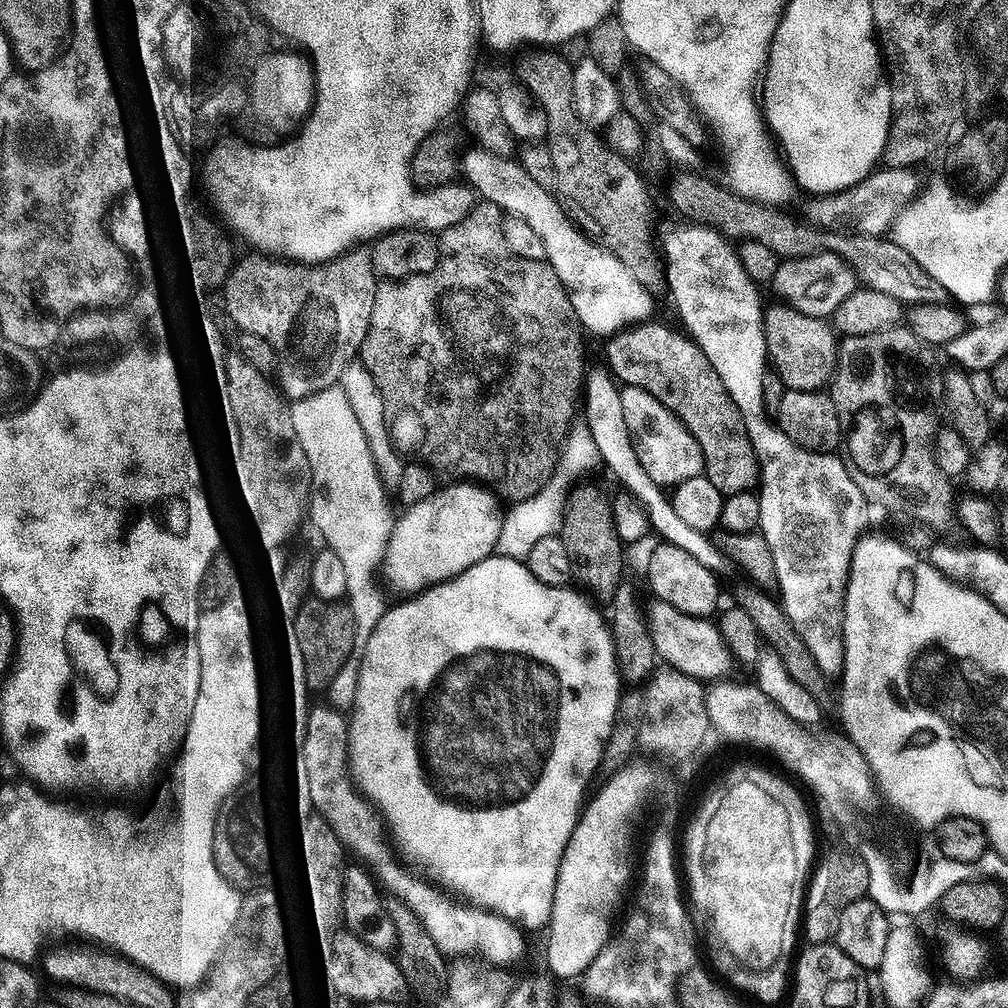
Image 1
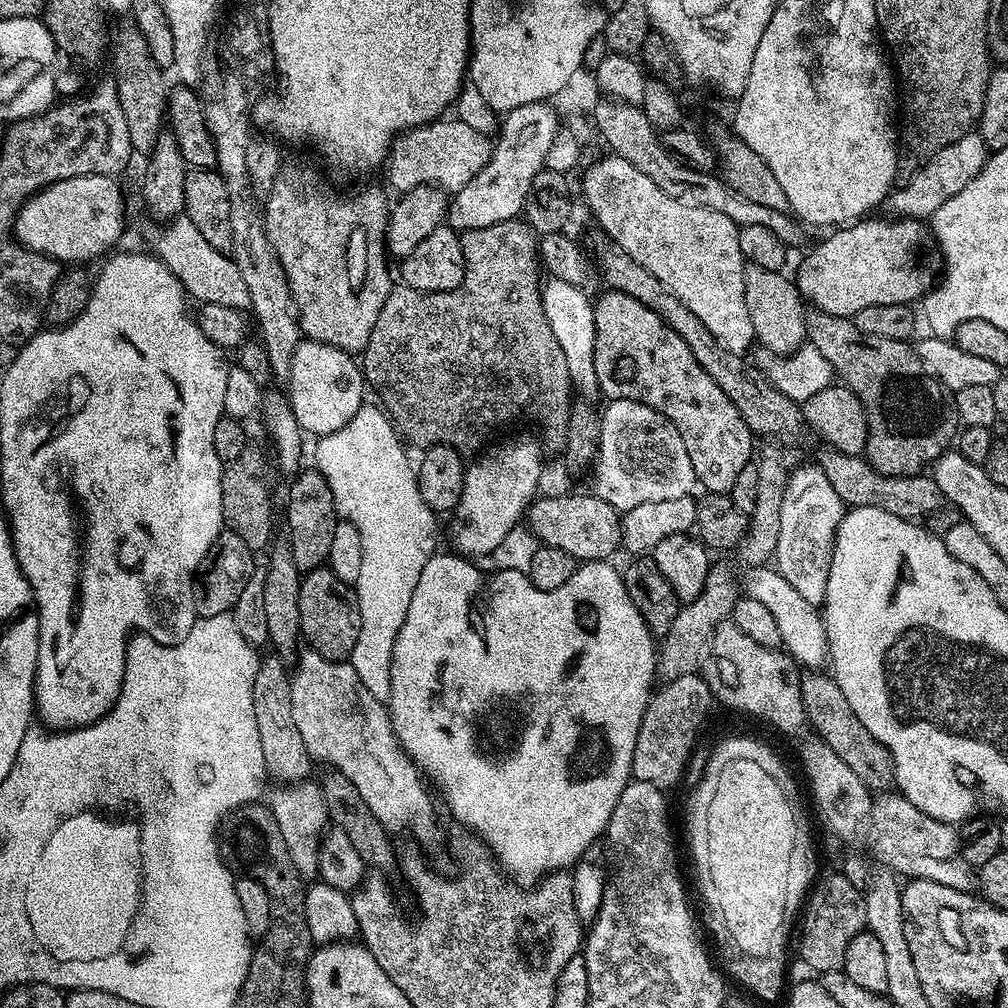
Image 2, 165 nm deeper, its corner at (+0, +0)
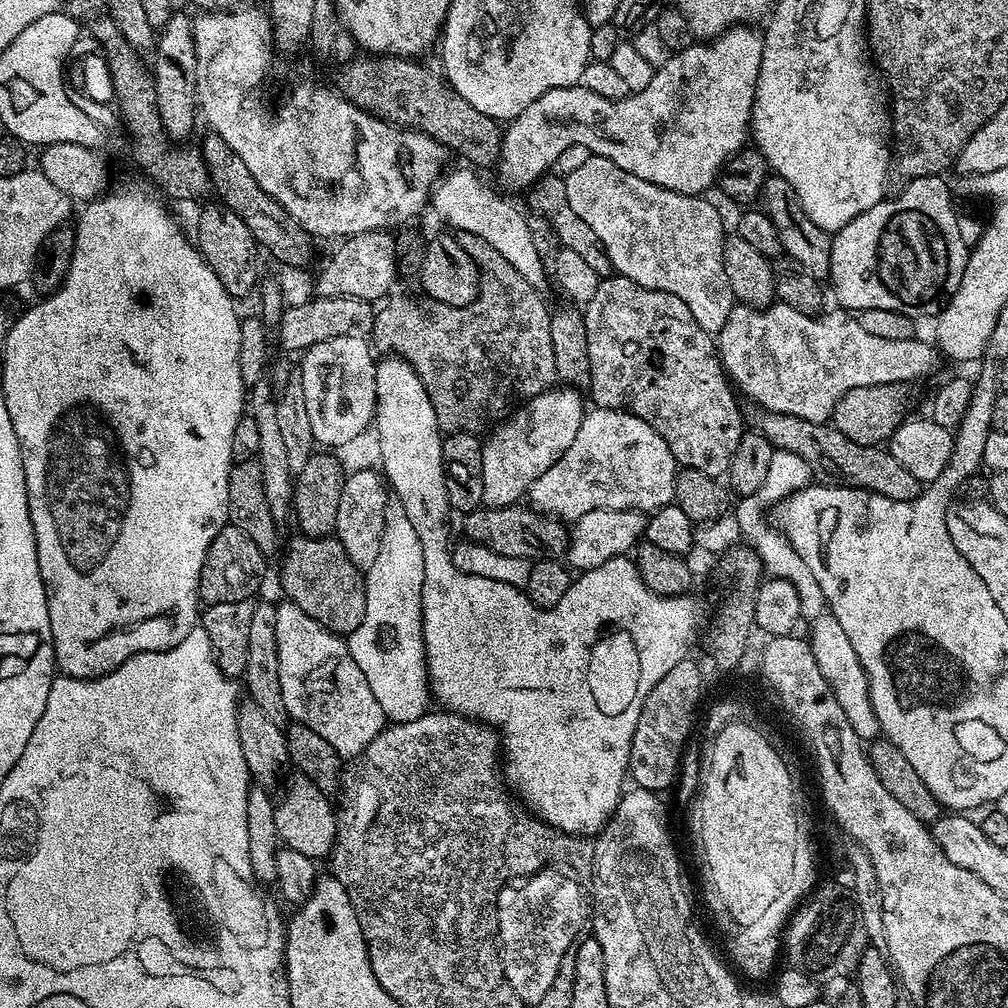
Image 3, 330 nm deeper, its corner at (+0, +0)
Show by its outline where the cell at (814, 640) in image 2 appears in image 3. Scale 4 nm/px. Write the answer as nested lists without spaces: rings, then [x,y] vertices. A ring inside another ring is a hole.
[[[816,614],[811,620],[810,643],[814,658],[818,662],[818,670],[822,670],[826,682],[834,690],[834,698],[838,698],[846,718],[850,718],[850,726],[854,726],[854,734],[858,734],[862,742],[875,741],[882,732],[880,723],[870,702],[866,670],[862,662],[858,662],[858,654],[854,654],[854,646],[850,646],[850,638],[846,638],[846,630],[842,630],[842,626],[838,626],[838,622],[830,614]]]

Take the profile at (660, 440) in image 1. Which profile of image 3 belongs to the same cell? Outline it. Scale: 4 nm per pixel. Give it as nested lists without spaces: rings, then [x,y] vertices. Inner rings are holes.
[[[593,407],[591,410],[585,411],[584,421],[582,426],[578,426],[578,435],[575,436],[570,450],[566,450],[566,454],[562,454],[562,458],[558,458],[558,462],[554,462],[554,466],[550,466],[550,470],[546,470],[546,474],[542,474],[542,478],[538,478],[530,485],[526,500],[537,512],[543,513],[545,516],[555,517],[561,522],[574,522],[578,518],[582,518],[582,514],[590,514],[590,510],[598,510],[599,508],[605,508],[606,510],[630,510],[631,512],[651,514],[657,508],[665,508],[667,504],[673,503],[677,471],[678,465],[674,454],[670,454],[670,446],[666,446],[662,434],[658,434],[658,430],[654,430],[646,422],[642,422],[642,418],[638,418],[630,411],[619,408]]]

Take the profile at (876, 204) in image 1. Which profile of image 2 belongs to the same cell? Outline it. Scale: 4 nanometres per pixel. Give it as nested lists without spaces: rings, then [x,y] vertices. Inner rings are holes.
[[[979,134],[958,138],[958,142],[931,153],[925,159],[928,161],[904,185],[901,183],[889,195],[886,201],[887,207],[892,207],[897,217],[927,221],[946,202],[950,202],[950,198],[954,198],[954,194],[958,194],[958,190],[962,190],[966,182],[970,182],[984,169],[989,155],[990,150],[984,145],[984,140]]]

